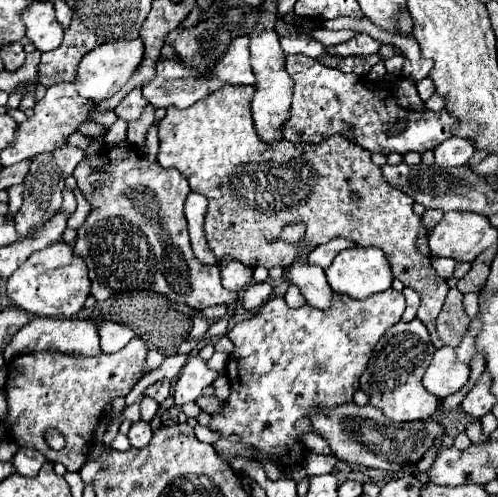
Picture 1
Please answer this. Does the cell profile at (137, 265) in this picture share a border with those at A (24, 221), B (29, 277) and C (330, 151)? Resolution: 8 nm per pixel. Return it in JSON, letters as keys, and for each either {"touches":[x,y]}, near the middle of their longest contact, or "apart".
{"A":{"touches":[77,165]},"B":{"touches":[86,267]},"C":{"touches":[178,171]}}

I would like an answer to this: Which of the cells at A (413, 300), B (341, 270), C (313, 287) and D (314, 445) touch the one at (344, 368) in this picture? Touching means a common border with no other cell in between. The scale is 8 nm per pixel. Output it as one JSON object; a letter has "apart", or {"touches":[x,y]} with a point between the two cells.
{"A":{"touches":[405,304]},"B":{"touches":[360,298]},"C":{"touches":[322,308]},"D":{"touches":[303,442]}}

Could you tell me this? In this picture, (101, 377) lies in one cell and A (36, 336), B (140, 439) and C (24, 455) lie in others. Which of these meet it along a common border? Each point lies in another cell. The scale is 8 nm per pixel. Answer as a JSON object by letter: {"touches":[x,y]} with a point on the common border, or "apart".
{"A":{"touches":[55,350]},"B":"apart","C":{"touches":[36,449]}}

